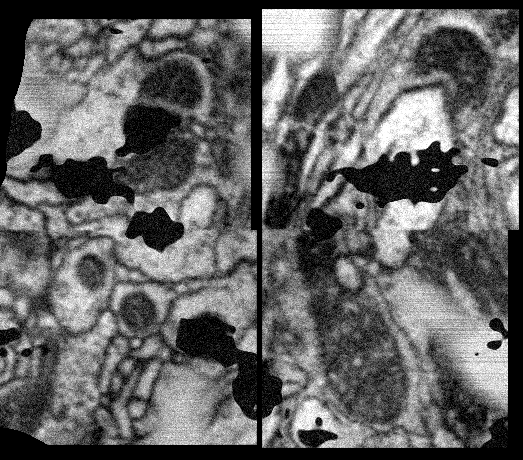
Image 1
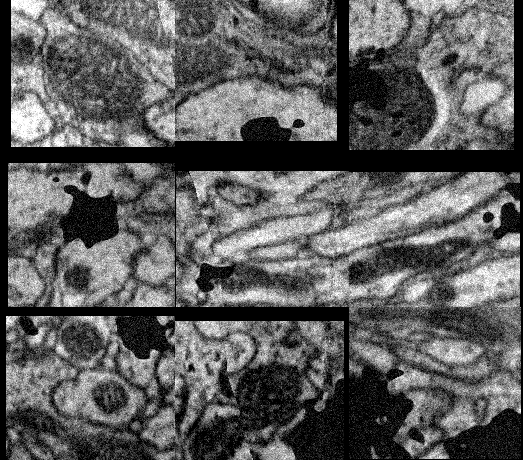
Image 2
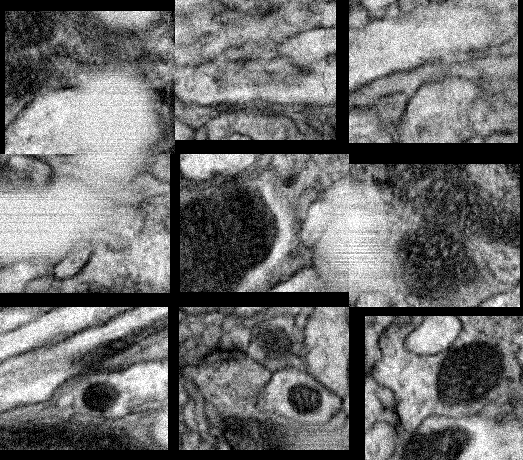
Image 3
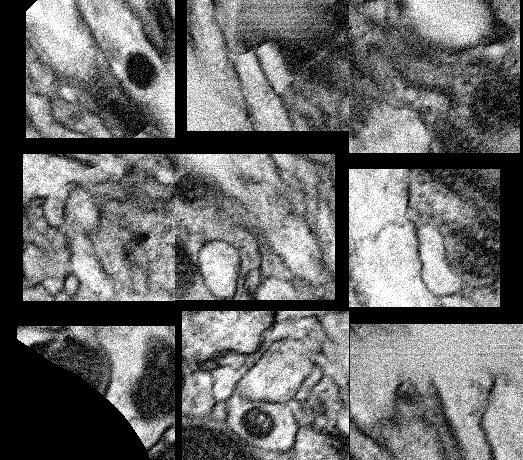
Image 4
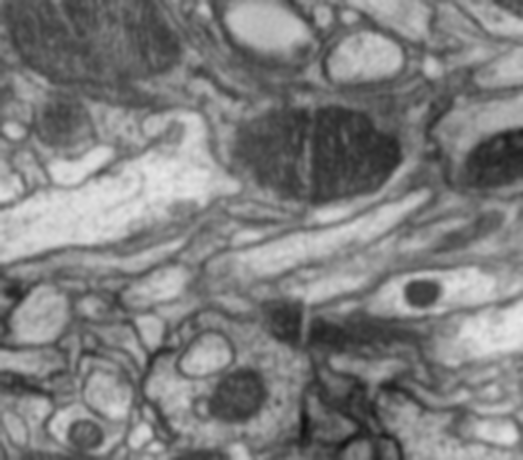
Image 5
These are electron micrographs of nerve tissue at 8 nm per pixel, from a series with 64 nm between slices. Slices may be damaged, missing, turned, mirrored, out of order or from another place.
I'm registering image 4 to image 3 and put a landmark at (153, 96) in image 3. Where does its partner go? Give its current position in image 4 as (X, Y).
(351, 53)

